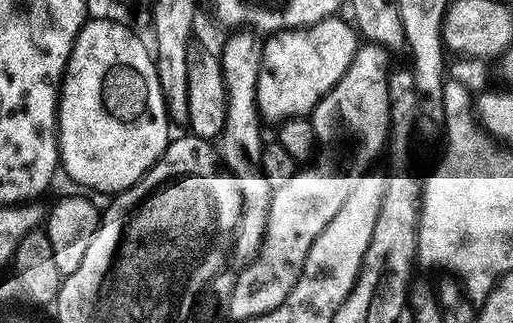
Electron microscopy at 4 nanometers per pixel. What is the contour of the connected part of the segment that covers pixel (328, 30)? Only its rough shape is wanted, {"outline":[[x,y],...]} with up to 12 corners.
{"outline":[[340,16],[263,43],[265,119],[307,115],[358,49]]}

